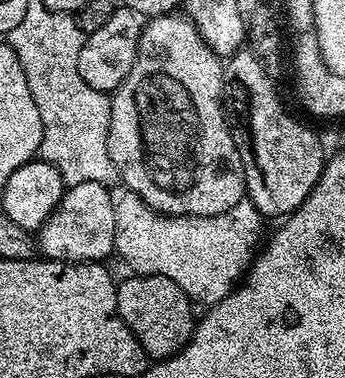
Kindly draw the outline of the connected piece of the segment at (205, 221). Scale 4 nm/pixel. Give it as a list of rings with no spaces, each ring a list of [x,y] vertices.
[[[125,192],[122,193],[122,195],[122,198],[118,197],[115,202],[115,244],[113,248],[116,257],[121,257],[122,260],[130,266],[128,269],[132,271],[132,273],[150,274],[151,276],[167,276],[167,280],[175,280],[175,284],[179,284],[179,288],[183,288],[185,295],[194,303],[200,304],[200,302],[202,302],[202,307],[205,308],[217,305],[219,300],[223,300],[227,297],[238,283],[242,281],[243,275],[246,273],[247,267],[250,265],[259,243],[262,241],[261,222],[263,223],[263,216],[259,212],[259,208],[255,208],[248,200],[243,200],[239,204],[235,204],[235,208],[227,208],[227,212],[219,212],[215,216],[191,216],[190,214],[160,214],[159,211],[152,210],[138,194]]]

